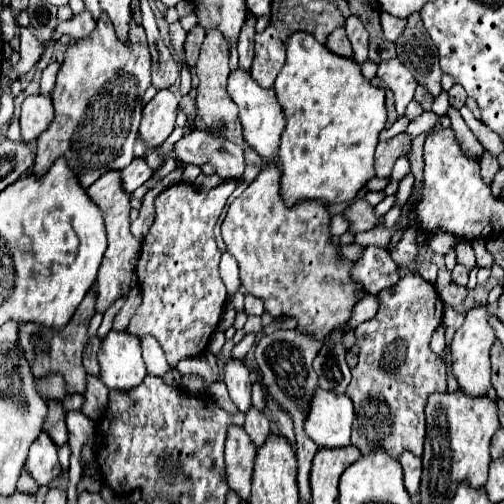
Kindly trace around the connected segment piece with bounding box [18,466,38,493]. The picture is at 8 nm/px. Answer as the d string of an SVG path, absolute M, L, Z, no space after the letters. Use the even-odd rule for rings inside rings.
M25 466L22 469L22 475L20 475L20 479L18 479L18 489L20 489L20 491L26 491L26 489L30 489L32 493L36 493L36 491L38 491L38 485L34 485L34 479L32 479L32 475L26 471Z

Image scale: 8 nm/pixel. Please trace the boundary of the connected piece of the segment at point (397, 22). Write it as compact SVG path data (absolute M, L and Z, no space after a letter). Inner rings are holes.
M386 11L380 13L380 23L382 23L382 29L384 29L384 37L388 41L396 41L406 29L406 21L404 19L398 19L394 15L390 17L390 13L386 13Z

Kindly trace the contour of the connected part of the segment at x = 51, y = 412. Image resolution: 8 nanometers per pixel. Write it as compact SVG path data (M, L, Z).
M52 399L48 403L48 415L44 421L44 431L52 437L52 441L62 447L68 441L68 431L66 431L66 423L64 423L64 405L56 399Z

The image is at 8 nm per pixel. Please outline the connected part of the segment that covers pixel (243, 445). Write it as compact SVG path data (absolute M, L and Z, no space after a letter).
M230 425L226 435L226 473L228 485L234 489L244 501L250 497L250 479L252 465L256 457L256 447L246 435L244 427Z

